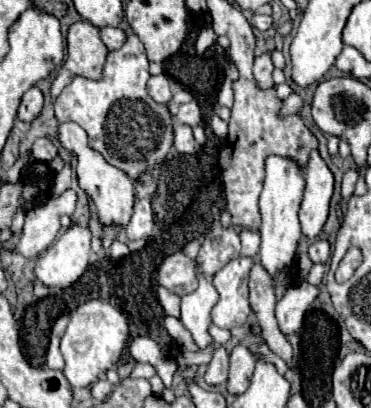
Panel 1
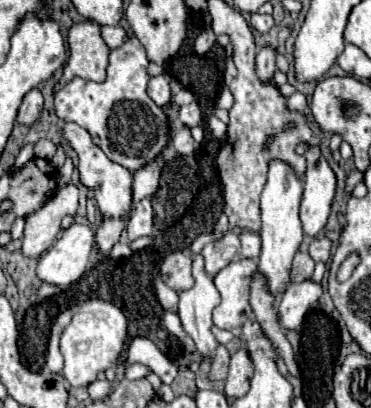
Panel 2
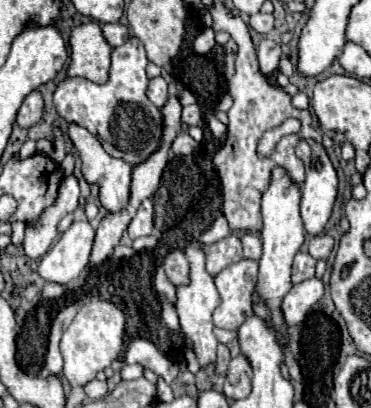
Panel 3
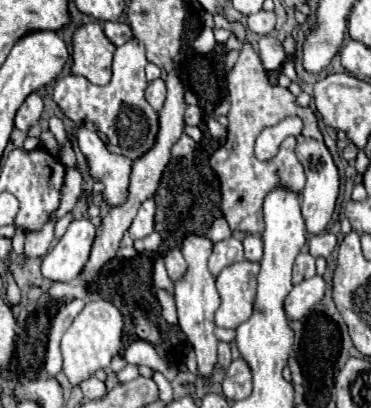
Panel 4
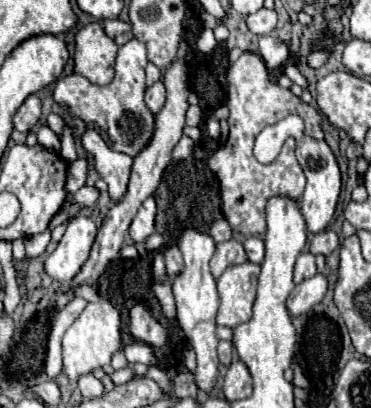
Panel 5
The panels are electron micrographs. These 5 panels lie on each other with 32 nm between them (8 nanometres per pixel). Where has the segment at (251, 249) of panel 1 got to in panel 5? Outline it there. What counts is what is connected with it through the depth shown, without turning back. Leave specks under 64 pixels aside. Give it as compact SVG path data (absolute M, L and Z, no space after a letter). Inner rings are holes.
M252 236L244 242L244 248L246 248L246 256L250 262L254 264L262 264L264 262L264 240L258 238L258 236Z

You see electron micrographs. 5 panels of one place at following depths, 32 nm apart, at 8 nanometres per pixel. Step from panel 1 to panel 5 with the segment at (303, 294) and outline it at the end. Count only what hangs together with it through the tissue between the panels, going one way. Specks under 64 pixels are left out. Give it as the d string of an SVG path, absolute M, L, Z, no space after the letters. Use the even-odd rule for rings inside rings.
M316 274L308 280L302 280L288 296L288 312L292 316L300 316L306 314L314 304L322 302L328 290L328 278L324 274Z

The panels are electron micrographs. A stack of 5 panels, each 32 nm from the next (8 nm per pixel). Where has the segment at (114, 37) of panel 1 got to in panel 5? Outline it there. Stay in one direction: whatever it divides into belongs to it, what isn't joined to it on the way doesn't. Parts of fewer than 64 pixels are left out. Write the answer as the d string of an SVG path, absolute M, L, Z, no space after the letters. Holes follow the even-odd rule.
M106 20L106 22L104 22L104 30L106 30L106 34L108 34L118 46L122 46L122 44L126 44L128 40L134 38L132 26L130 26L128 22L122 22L122 20Z

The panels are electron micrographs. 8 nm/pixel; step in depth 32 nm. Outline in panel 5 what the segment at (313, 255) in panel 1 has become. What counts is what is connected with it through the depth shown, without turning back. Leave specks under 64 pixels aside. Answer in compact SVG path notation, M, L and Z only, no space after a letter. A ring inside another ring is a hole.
M322 230L318 232L312 242L310 242L310 252L316 254L324 254L330 256L334 250L338 248L338 234L334 230Z

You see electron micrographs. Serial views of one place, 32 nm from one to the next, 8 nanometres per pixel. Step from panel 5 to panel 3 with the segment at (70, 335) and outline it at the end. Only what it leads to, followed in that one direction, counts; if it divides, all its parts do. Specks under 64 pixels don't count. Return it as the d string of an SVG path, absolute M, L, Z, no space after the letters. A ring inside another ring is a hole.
M92 298L88 300L76 314L74 322L68 326L68 330L62 336L60 350L64 356L64 378L72 386L82 386L88 380L96 378L96 374L112 364L120 356L122 350L122 338L124 338L124 314L106 300Z

